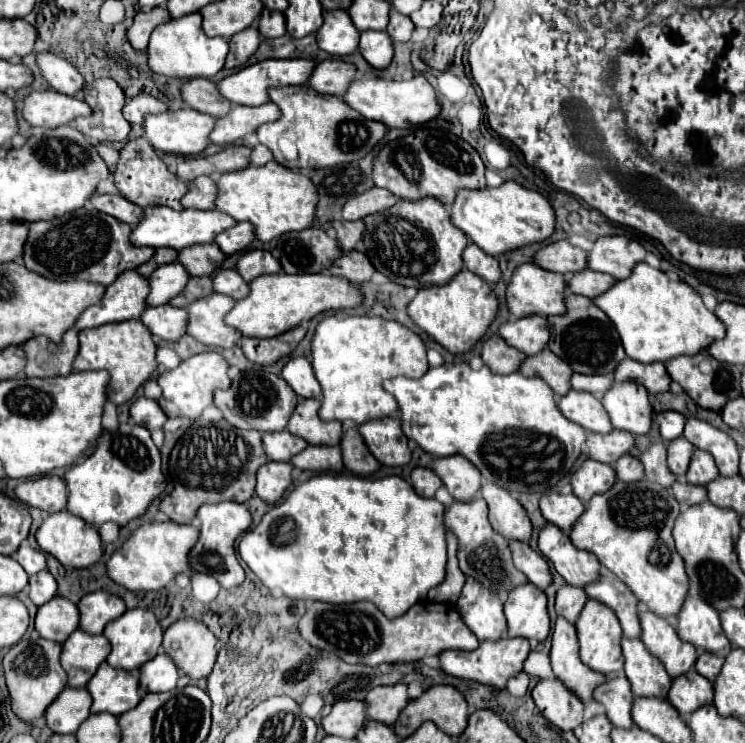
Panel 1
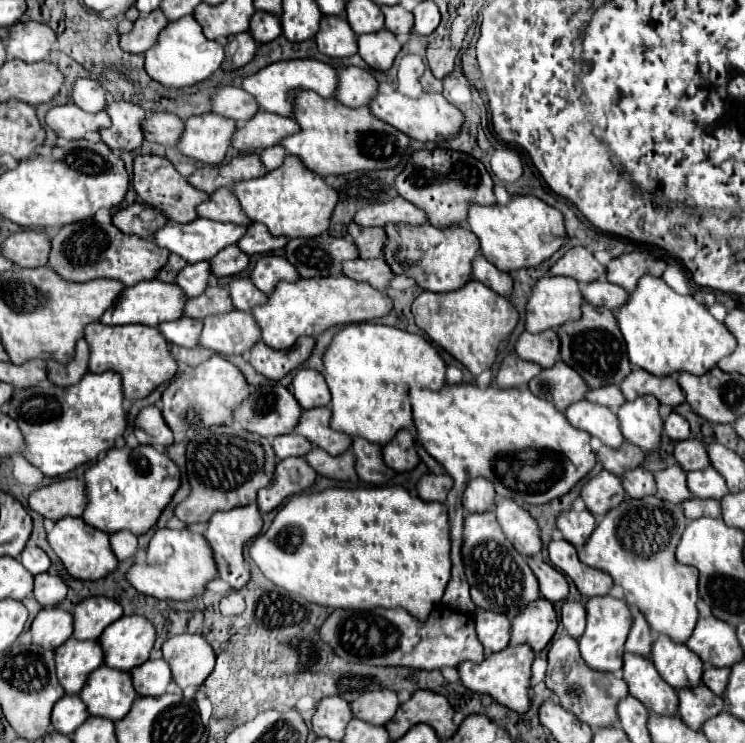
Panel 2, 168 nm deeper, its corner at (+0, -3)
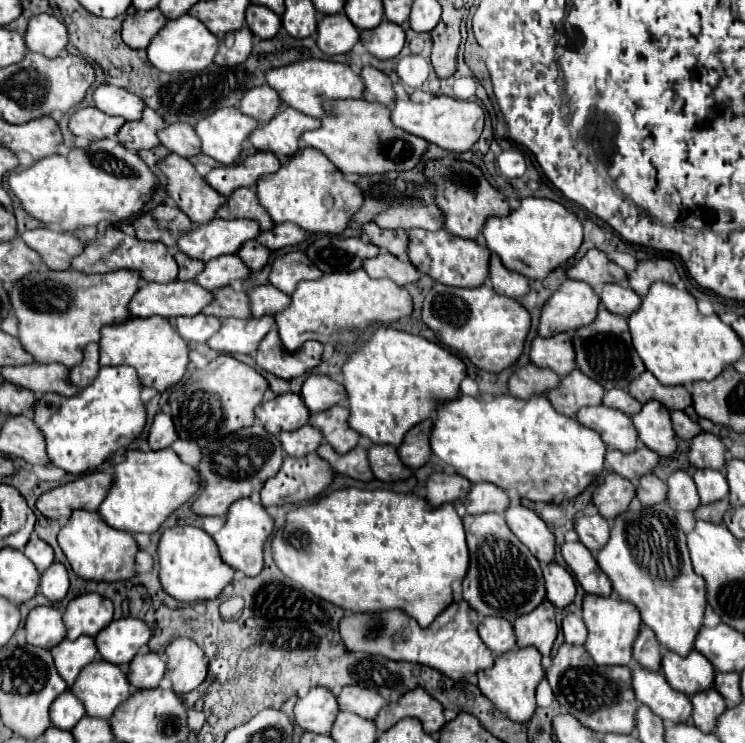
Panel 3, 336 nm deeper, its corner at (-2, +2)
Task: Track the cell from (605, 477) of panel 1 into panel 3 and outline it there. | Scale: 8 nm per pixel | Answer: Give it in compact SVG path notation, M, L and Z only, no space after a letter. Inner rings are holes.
M608 472L602 484L596 486L592 494L592 502L596 504L598 512L606 518L612 520L616 512L624 512L630 506L630 500L634 498L634 484L616 472Z

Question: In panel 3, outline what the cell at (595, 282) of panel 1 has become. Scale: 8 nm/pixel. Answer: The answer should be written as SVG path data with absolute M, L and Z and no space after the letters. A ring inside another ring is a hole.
M604 284L600 290L600 300L606 306L606 310L618 314L618 316L630 316L640 306L640 296L632 292L626 284Z

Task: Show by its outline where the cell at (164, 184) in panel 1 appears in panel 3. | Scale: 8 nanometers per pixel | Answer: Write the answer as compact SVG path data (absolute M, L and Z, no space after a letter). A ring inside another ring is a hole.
M168 154L158 162L158 168L166 176L166 194L194 224L208 222L216 216L216 208L226 198L208 186L186 158Z

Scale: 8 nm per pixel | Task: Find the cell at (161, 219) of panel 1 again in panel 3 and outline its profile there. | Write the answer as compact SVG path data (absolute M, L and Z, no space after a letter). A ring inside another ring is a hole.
M212 218L206 224L196 224L190 232L186 232L184 236L180 236L176 240L176 246L188 254L190 258L208 262L212 258L218 258L222 254L234 254L246 240L256 238L260 232L260 226L254 220L222 220L222 218Z

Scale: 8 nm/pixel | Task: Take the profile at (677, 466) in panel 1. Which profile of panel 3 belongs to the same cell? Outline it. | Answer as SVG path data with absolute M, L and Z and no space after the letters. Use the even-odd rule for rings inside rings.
M700 432L690 440L688 462L696 468L722 470L726 464L726 448L714 434Z

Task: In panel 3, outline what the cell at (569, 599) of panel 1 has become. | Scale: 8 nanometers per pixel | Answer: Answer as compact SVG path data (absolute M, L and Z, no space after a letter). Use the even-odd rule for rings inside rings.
M572 612L562 620L562 632L564 632L564 638L568 644L584 644L586 636L588 636L588 628L586 628L582 616L572 614Z

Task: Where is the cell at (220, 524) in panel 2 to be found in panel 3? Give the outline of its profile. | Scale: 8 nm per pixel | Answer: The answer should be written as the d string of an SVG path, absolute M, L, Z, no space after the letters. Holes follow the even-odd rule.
M242 498L230 506L224 526L212 538L218 544L220 556L228 566L244 572L246 576L256 576L262 570L262 564L264 564L262 550L264 550L266 538L272 534L272 528L274 528L274 522L268 516L266 508L262 504L254 504L250 498Z

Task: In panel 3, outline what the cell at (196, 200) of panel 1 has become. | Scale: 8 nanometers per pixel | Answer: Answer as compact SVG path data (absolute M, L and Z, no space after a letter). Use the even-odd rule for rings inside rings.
M238 188L236 192L232 192L226 202L222 206L218 206L216 210L218 218L224 220L232 220L232 218L250 218L256 220L260 224L262 230L272 228L272 220L270 216L260 208L260 204L256 204L256 190L254 188Z

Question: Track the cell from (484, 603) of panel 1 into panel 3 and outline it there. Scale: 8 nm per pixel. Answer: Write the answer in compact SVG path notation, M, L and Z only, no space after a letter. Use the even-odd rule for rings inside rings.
M480 616L478 632L494 656L500 656L500 654L504 654L516 646L512 624L506 618Z

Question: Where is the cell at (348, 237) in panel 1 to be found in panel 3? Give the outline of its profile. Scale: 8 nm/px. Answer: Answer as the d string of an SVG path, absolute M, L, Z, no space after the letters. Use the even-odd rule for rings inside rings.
M368 222L368 224L362 226L362 232L380 250L386 250L386 252L390 252L390 254L394 254L398 258L404 258L406 246L408 246L406 230L402 230L402 228L398 228L398 230L382 230L376 224Z

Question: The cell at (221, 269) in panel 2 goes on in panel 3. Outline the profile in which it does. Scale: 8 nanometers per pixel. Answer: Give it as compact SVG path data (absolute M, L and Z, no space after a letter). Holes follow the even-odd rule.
M248 240L244 246L240 246L240 252L236 252L236 256L254 272L254 270L262 270L266 266L270 250L256 244L256 240Z

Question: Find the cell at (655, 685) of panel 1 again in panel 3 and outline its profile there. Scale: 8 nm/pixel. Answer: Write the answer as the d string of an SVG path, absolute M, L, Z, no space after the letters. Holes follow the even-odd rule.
M640 664L632 668L632 686L636 692L636 700L646 704L656 716L660 716L666 724L688 722L692 704L690 698L666 682L660 670L648 670Z

